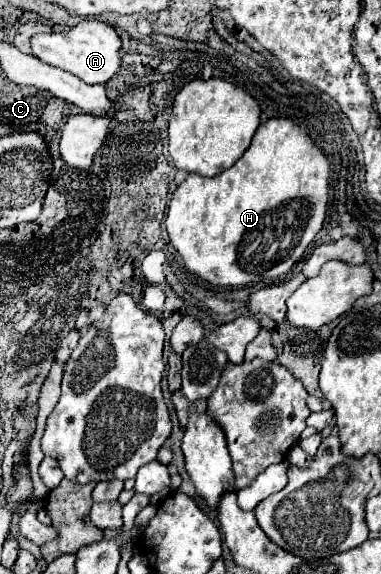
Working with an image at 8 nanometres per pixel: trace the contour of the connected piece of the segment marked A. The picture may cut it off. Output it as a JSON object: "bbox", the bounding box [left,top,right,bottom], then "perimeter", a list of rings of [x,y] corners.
{"bbox":[32,20,122,84],"perimeter":[[[84,20],[68,32],[38,34],[32,38],[32,52],[36,58],[78,76],[86,84],[104,84],[120,70],[120,46],[122,40],[116,28],[100,20]]]}

